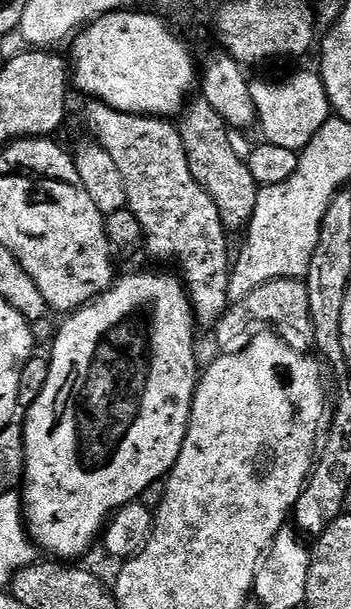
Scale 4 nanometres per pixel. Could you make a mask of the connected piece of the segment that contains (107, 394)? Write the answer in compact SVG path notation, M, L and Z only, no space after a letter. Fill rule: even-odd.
M140 272L137 276L124 276L115 281L112 287L104 293L98 300L85 305L79 312L71 313L67 317L68 320L60 328L60 333L56 336L56 341L52 344L52 361L48 364L48 377L44 380L44 389L36 396L36 401L28 408L28 417L22 420L24 429L24 478L22 481L22 507L24 510L24 519L29 536L32 537L33 544L41 553L49 552L49 557L55 558L60 562L76 562L79 556L84 556L92 547L97 546L101 539L102 533L105 531L106 525L112 520L113 515L126 507L128 504L139 501L140 495L151 486L155 480L163 481L168 473L172 471L172 467L176 464L176 459L180 453L180 447L184 441L184 435L188 433L188 420L192 417L192 399L196 393L196 385L198 383L198 368L196 372L196 332L198 333L198 325L196 318L192 314L192 301L188 298L188 289L175 275L172 276L155 276L152 272Z

